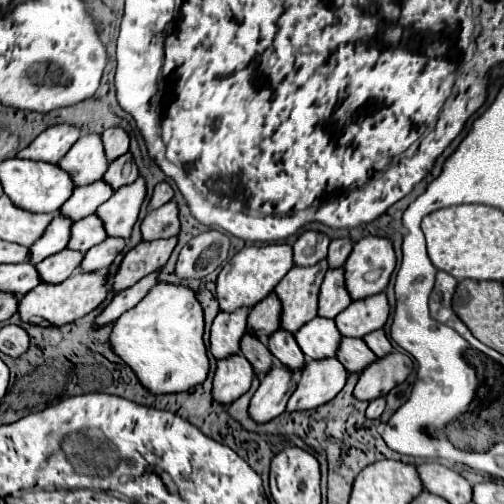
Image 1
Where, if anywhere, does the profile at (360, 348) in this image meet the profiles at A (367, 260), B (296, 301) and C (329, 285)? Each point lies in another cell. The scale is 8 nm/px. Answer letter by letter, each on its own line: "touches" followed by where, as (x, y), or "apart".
A: apart
B: apart
C: apart

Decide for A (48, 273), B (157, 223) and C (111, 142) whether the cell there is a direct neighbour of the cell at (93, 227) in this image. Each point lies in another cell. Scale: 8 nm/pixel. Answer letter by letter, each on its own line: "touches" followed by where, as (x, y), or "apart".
A: touches (74, 250)
B: apart
C: apart

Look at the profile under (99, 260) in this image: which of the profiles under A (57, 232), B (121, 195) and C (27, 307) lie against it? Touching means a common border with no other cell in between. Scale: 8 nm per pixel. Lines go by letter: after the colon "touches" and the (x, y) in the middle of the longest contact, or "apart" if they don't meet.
A: apart
B: touches (116, 238)
C: touches (88, 272)

